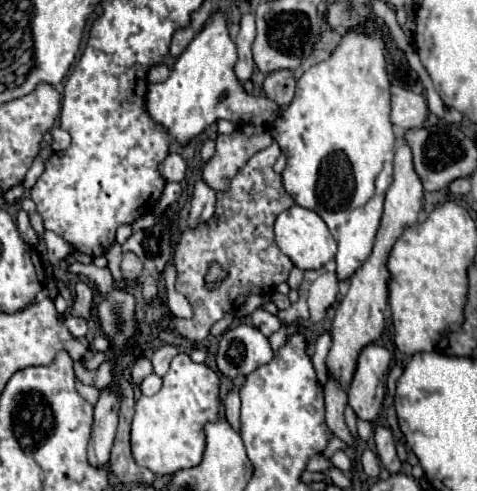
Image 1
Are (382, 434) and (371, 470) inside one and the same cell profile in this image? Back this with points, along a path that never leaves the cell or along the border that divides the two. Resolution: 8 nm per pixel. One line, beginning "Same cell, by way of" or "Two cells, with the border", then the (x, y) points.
Two cells, with the border (374, 449), (376, 454), (378, 455), (378, 458), (380, 459), (382, 469)

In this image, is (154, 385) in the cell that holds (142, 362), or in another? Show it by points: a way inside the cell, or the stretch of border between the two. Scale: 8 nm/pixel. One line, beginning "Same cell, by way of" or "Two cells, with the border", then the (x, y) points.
Two cells, with the border (138, 388), (141, 386), (141, 383), (153, 372)

